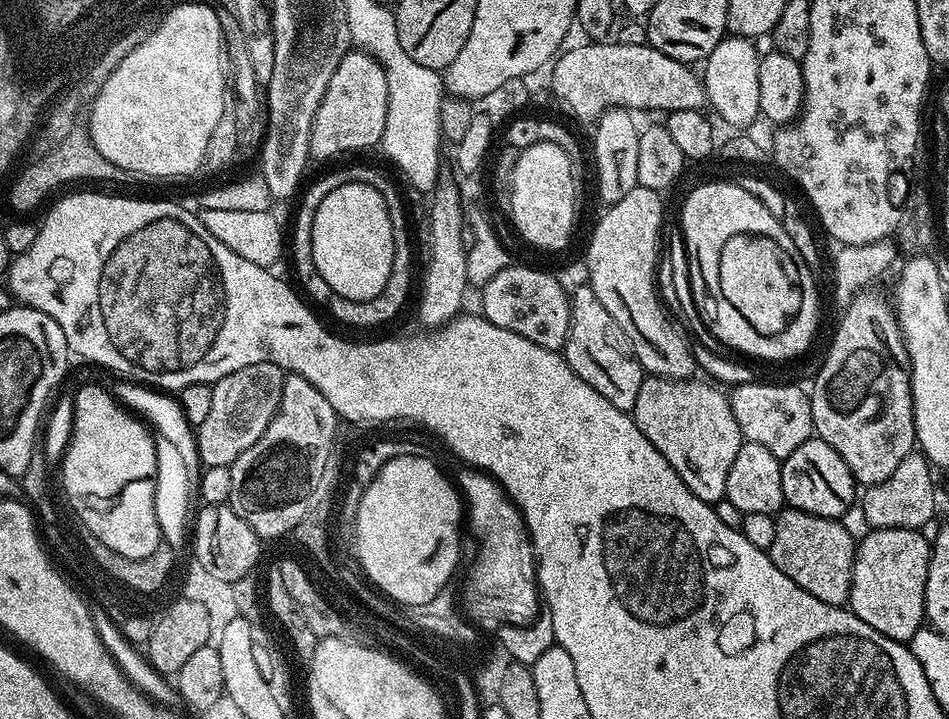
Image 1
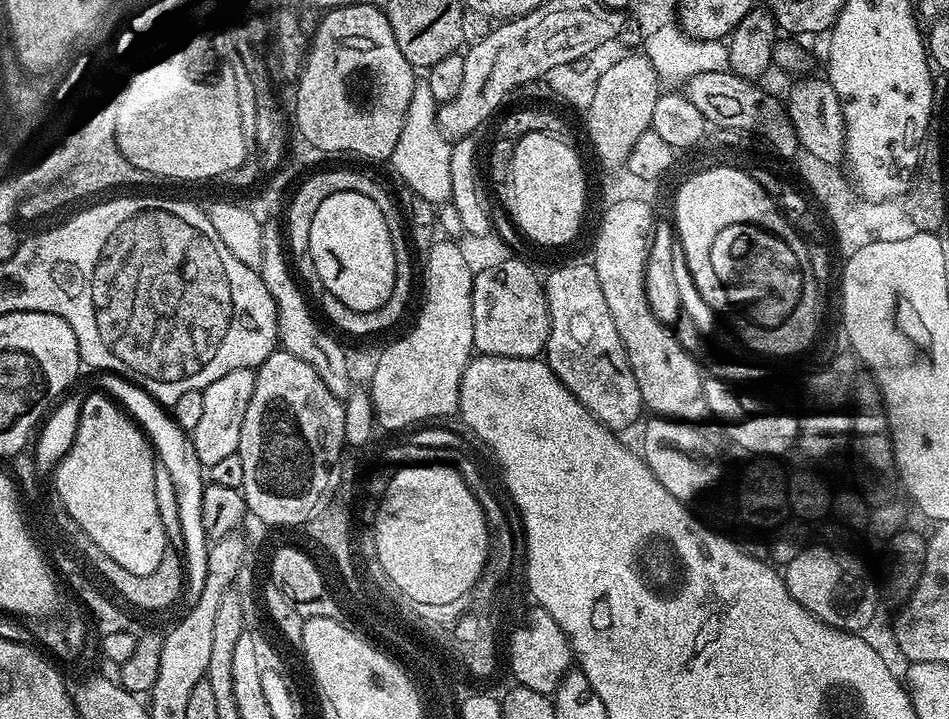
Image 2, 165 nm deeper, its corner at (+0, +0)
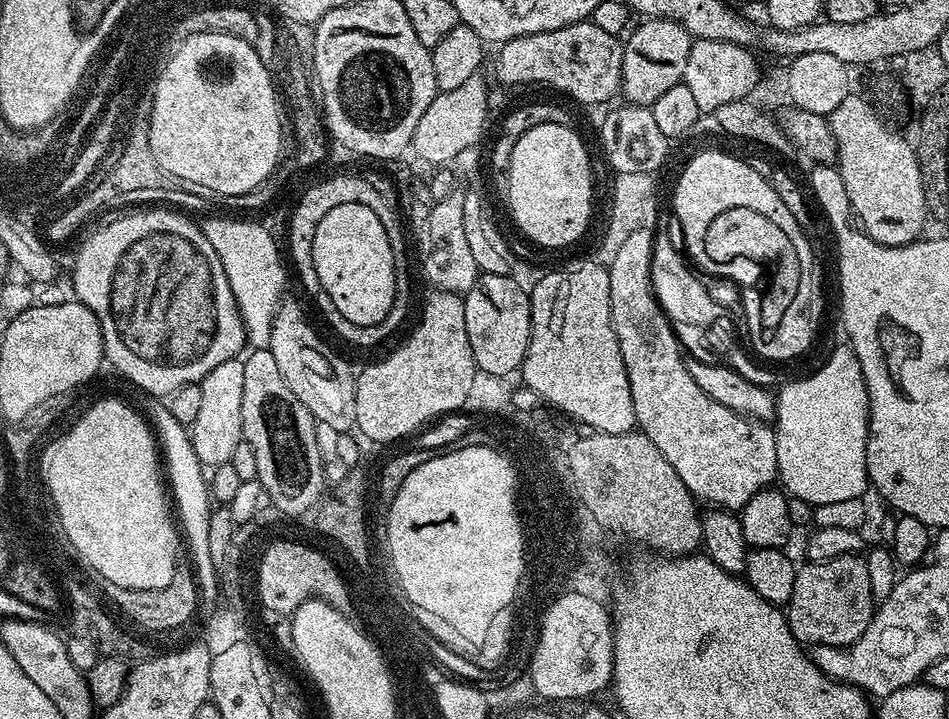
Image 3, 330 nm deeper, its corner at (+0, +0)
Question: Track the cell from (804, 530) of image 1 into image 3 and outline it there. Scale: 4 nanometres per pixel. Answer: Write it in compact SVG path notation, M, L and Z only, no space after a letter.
M859 555L839 556L821 564L804 562L797 567L794 594L786 605L788 629L802 646L848 647L864 633L872 620L874 601L870 574Z

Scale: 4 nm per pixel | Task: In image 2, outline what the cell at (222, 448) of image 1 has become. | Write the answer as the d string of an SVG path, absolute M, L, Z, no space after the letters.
M250 368L230 370L230 374L222 374L218 382L210 382L210 386L202 389L202 419L198 421L198 426L194 426L190 439L194 454L198 454L198 462L205 469L209 470L222 458L239 453L242 418L246 418L246 406L250 406L255 389L256 374Z

